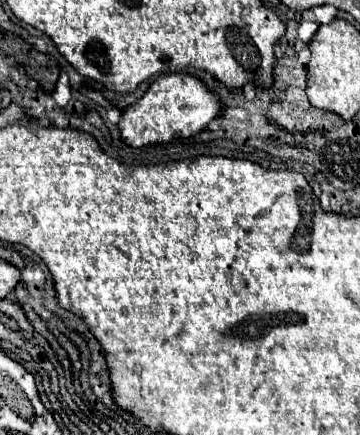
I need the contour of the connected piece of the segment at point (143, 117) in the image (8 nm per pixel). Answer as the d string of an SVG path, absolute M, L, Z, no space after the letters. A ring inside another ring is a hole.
M165 74L159 76L147 94L133 106L123 110L117 124L121 140L131 148L143 148L151 144L172 142L176 139L189 139L201 132L209 120L219 116L221 104L207 86L189 74Z

